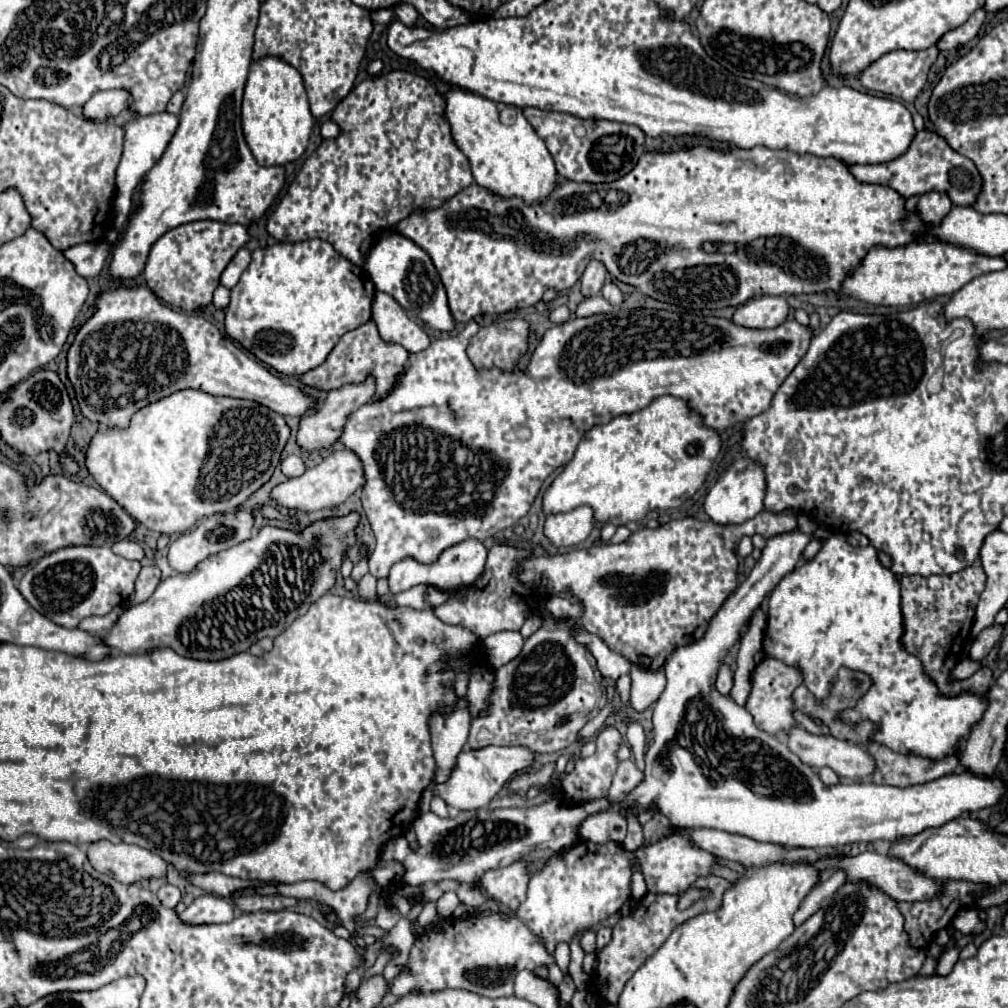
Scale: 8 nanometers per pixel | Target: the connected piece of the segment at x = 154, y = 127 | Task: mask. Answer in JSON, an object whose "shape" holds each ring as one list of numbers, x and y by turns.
{"shape":[[161,112,161,114,149,114,149,116,137,116,135,120,127,122,123,126,125,130,125,146,123,146,123,156,121,162,117,166,117,174,115,174,115,198,113,198,113,208,117,212,117,218,113,222,113,228,105,234,107,242,115,242,119,238,119,232,123,228,123,224,129,218,131,212,131,200,135,194,137,184,145,178,145,174,159,162,159,158,163,156,169,140,173,138,175,130,179,124,179,116,169,114,169,112]]}

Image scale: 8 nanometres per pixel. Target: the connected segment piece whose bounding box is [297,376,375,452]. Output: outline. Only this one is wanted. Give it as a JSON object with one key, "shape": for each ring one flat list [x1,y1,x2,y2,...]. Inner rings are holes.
{"shape":[[367,376,359,384,343,384,341,388,329,390,323,406,317,412,311,412,301,418,299,434,297,434,299,446,311,452,311,450,319,450,319,448,335,444,339,440,339,430,343,430,343,418,347,418,347,414,351,410,355,410,355,406,363,406,363,402,369,402,373,398,373,394,375,394,375,378,373,376]]}

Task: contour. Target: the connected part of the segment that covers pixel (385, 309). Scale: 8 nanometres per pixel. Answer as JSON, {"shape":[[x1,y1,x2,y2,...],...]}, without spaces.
{"shape":[[375,292,371,318,385,342,401,344,407,352,421,352,431,342,427,332,405,314,393,296,385,292]]}

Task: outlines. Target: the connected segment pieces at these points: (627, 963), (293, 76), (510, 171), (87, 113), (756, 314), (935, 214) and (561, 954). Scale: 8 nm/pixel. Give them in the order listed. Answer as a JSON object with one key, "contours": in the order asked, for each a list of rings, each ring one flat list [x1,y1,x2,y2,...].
{"contours":[[[705,876,699,878,693,886,697,888,709,888,713,892,713,896,709,898,701,898,699,902,695,902,693,906,689,906,687,910,677,910,677,898,673,894,647,894,643,900,639,900,639,906,633,910,631,916,621,918,615,926,613,926,613,936,611,942,601,948,597,952,597,970,595,970,595,978,591,982,591,990,597,990,599,998,605,1000,605,1004,617,1004,617,998,625,986,625,982,631,978,631,974,635,974,635,970,639,966,643,966,643,962,655,954,655,950,659,950,659,946,669,938,669,934,683,922,687,922,689,918,695,918,703,912,715,912,721,908,721,898,723,892,727,888,731,888,731,882,721,878,721,876]],[[275,56,261,58,251,64,241,106,241,126,247,146,259,166,285,166,303,156,313,130,313,116,301,74]],[[451,90,447,98,447,120,459,150,469,158,473,178,479,186,501,198,521,198,527,206,541,204,557,188,559,176,545,142,535,134,527,118,513,106,503,106,479,94]],[[103,90,83,104,83,116,89,120,111,120,129,104,129,90]],[[759,296,751,304,743,304,735,310,733,322,747,328,775,328,789,316,789,304,783,296]],[[927,192,921,196,919,204,917,204,917,212,921,214,921,218,927,224,939,224,943,220,943,216,951,210,951,200,947,194,941,192]],[[567,944,557,946,557,950,555,950,555,962,561,968,561,972,567,974,567,966,569,966,569,946]]]}

